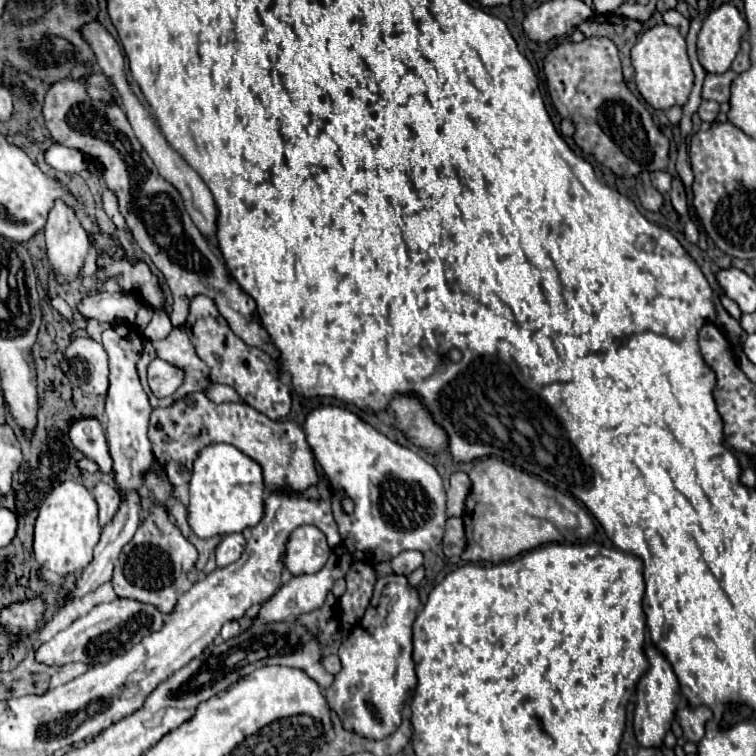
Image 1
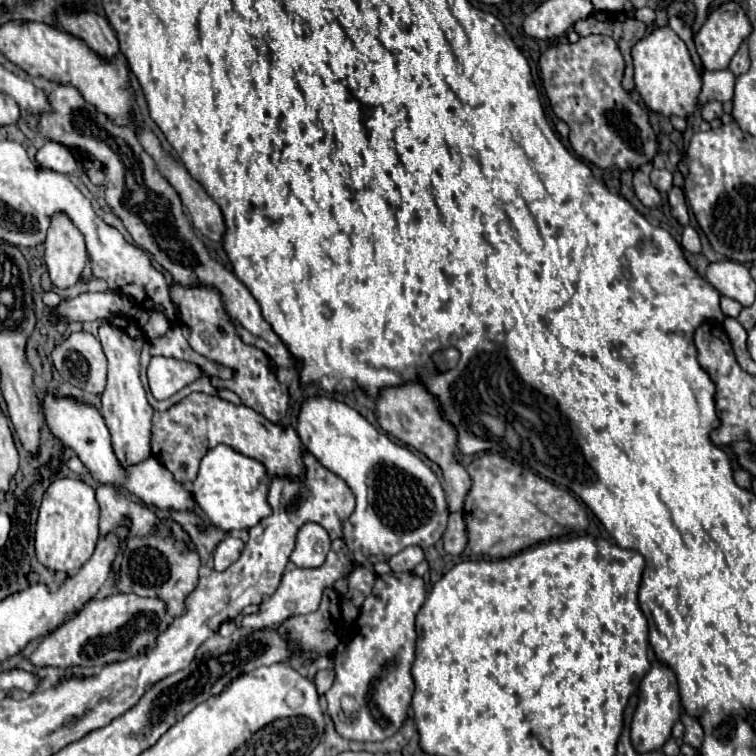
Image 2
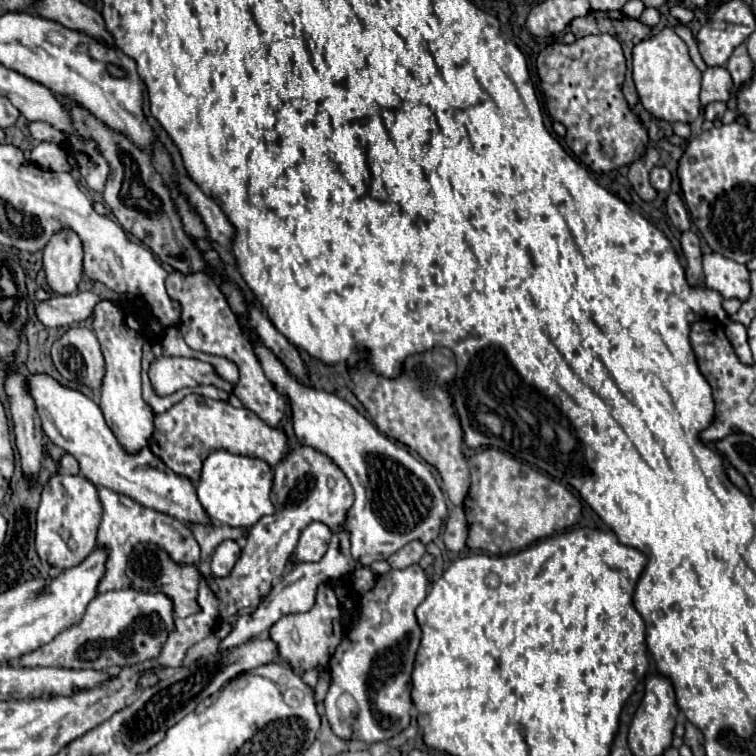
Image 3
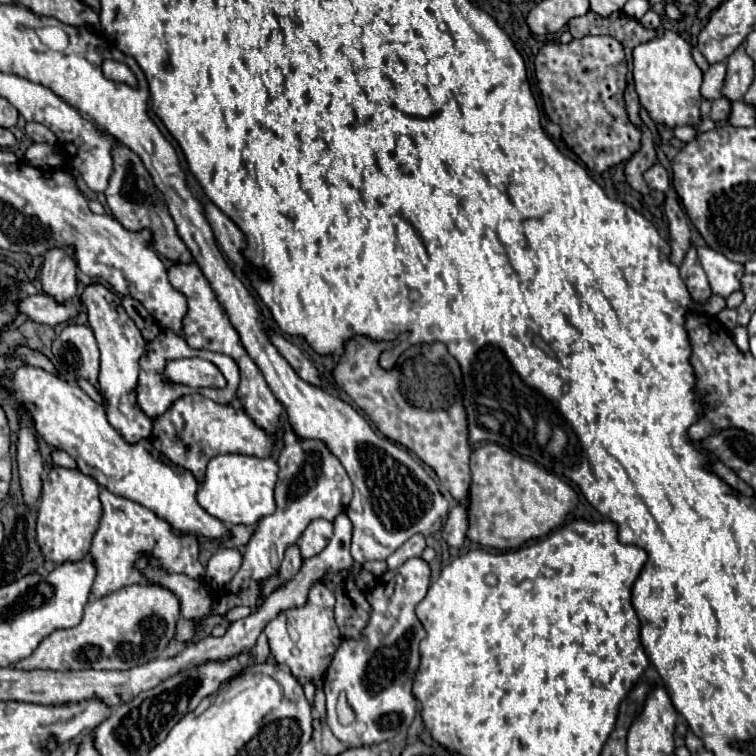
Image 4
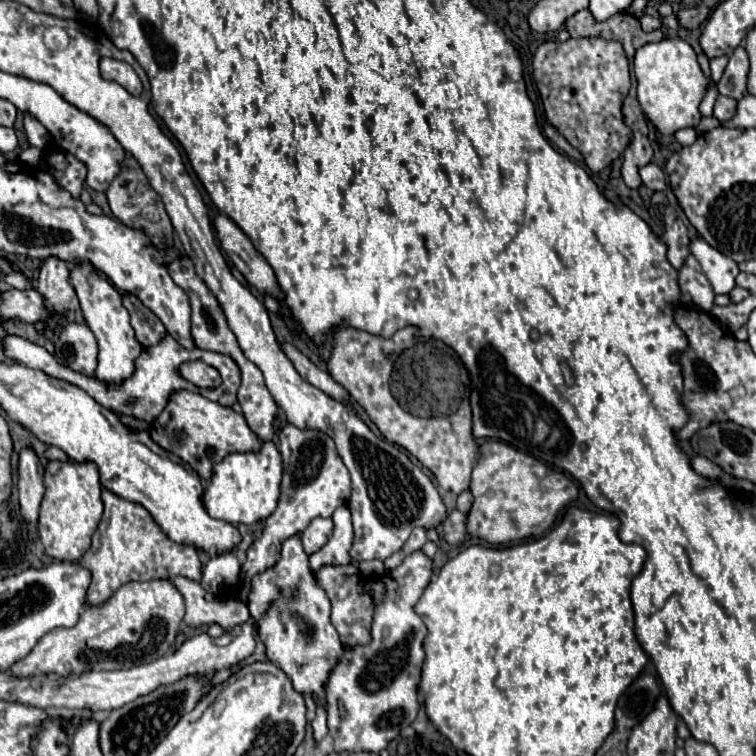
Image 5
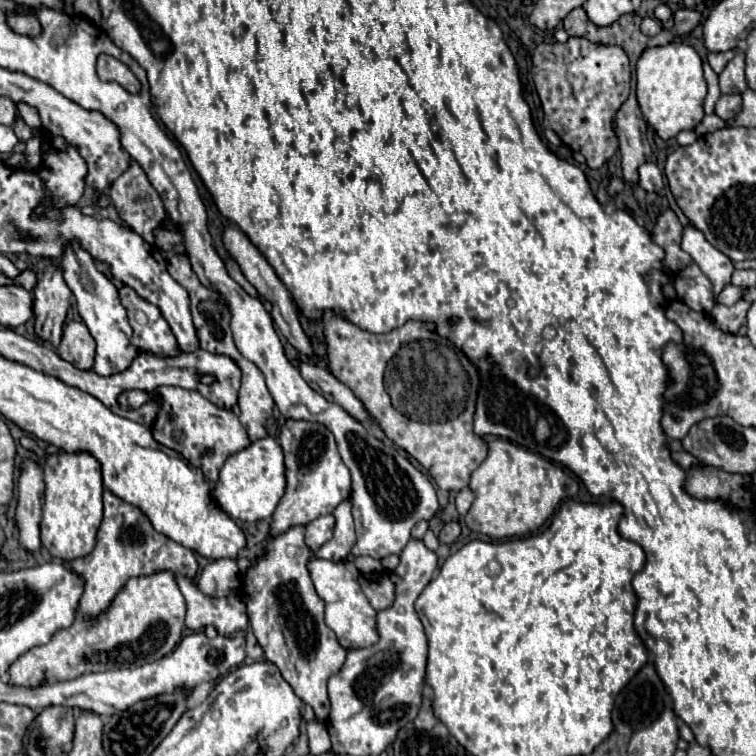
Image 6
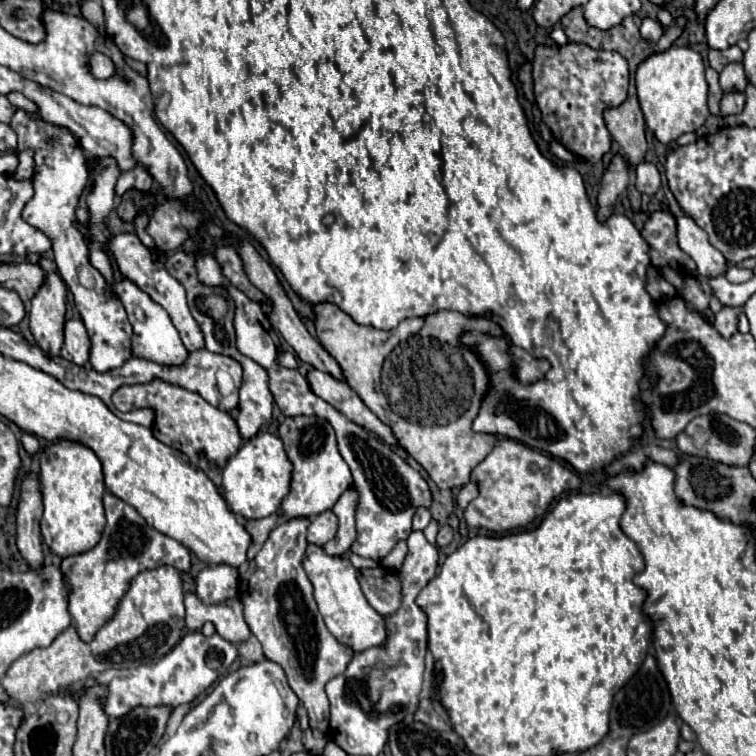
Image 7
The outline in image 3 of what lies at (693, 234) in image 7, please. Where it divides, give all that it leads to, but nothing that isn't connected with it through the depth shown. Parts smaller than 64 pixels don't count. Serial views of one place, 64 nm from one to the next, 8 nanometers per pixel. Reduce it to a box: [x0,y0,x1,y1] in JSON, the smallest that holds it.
[704,254,750,298]

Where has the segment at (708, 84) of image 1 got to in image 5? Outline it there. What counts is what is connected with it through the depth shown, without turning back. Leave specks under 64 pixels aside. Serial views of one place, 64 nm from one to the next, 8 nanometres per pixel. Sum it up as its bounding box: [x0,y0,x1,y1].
[710,56,728,84]

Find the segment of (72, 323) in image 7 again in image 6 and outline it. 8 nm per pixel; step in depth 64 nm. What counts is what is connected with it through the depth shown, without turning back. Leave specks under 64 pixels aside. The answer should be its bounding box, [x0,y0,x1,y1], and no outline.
[56,322,96,370]

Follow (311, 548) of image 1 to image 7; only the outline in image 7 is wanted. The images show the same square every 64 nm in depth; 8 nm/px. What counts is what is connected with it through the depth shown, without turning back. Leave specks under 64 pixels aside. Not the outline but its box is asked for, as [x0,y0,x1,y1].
[308,510,338,546]

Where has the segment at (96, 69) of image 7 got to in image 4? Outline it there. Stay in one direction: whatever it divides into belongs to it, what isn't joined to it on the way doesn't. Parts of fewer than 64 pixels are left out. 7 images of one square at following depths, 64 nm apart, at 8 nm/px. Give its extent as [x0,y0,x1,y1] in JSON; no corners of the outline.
[102,60,136,86]

